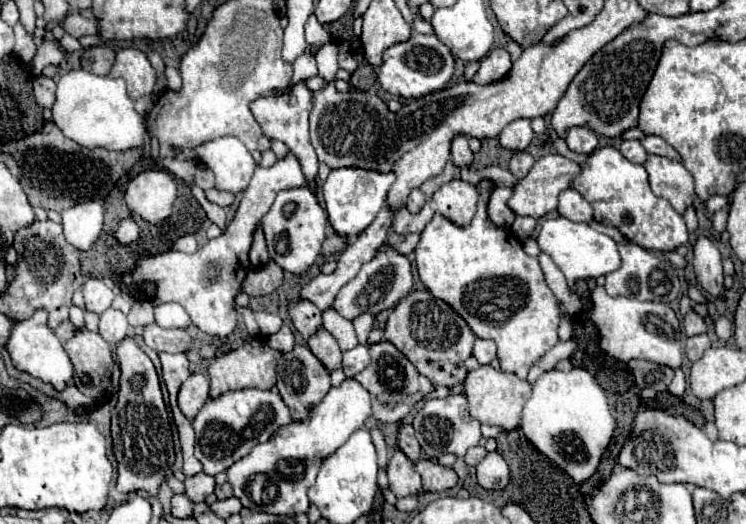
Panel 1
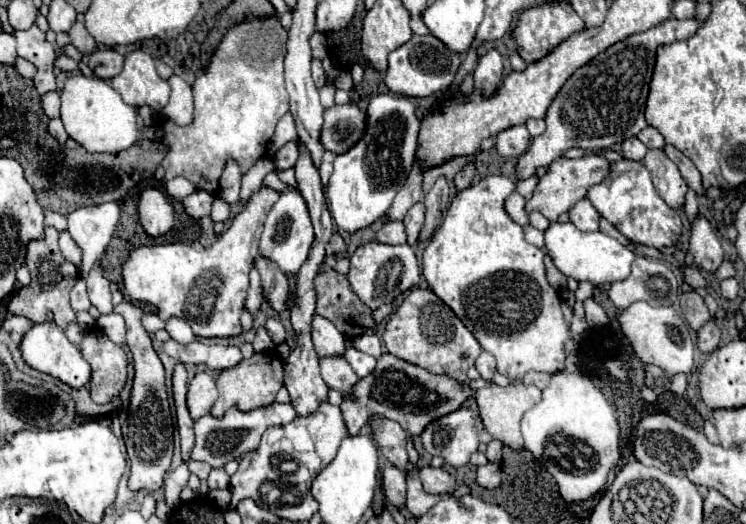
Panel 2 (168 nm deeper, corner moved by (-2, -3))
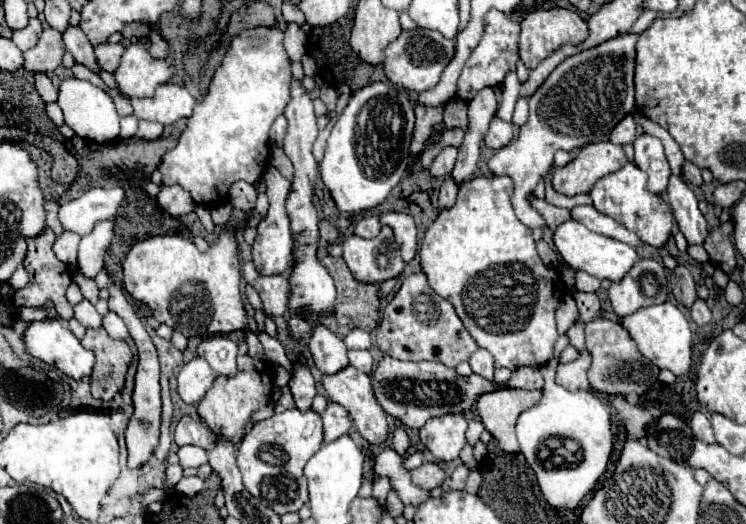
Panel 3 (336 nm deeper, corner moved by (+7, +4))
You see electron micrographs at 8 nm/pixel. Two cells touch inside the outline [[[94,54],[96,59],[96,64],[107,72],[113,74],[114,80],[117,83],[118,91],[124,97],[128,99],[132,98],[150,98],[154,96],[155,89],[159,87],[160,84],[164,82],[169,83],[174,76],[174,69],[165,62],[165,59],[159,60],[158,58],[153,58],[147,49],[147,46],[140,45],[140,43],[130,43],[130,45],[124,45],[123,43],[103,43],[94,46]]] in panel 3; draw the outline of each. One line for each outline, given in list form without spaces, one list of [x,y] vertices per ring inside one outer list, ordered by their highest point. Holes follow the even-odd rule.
[[[103,43],[94,46],[94,54],[96,64],[107,72],[115,72],[115,69],[119,67],[121,56],[125,51],[125,45],[123,43]]]
[[[130,43],[125,46],[119,67],[112,74],[119,93],[124,97],[150,98],[160,84],[172,80],[174,69],[165,59],[153,58],[147,46]]]

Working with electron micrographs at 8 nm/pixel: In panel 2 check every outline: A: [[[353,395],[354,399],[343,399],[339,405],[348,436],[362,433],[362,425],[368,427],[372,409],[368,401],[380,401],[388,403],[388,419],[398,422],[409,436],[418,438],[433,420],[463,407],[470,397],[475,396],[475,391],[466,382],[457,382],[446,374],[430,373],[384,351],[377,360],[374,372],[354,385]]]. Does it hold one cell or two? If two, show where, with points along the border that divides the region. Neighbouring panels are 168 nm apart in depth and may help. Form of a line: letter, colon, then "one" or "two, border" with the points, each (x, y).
A: one

